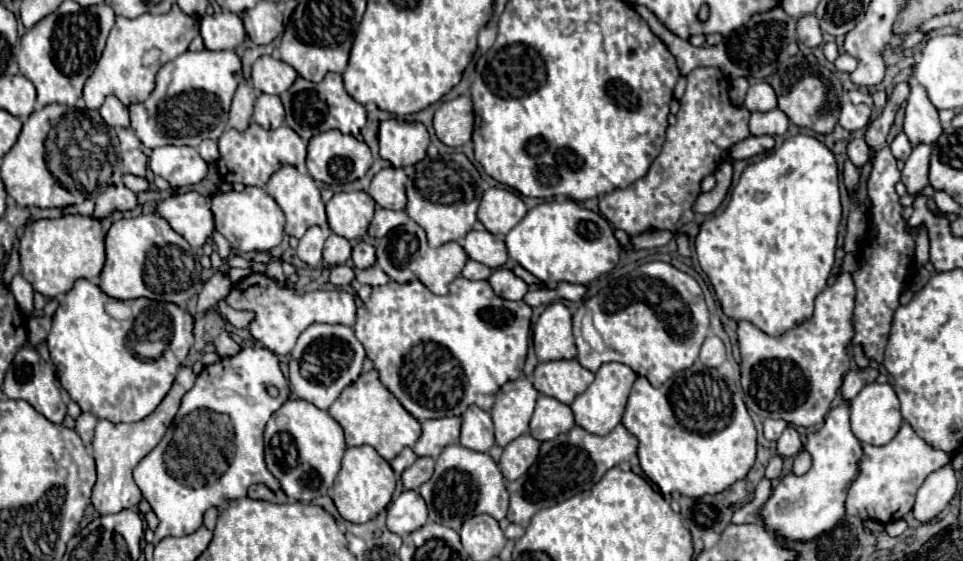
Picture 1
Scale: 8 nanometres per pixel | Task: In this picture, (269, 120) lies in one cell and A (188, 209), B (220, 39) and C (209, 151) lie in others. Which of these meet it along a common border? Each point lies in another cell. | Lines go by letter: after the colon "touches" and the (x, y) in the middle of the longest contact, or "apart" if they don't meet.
A: apart
B: apart
C: apart

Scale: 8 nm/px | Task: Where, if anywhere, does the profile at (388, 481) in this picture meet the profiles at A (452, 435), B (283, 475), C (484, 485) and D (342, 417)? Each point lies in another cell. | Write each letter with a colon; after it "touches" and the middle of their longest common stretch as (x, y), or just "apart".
A: apart
B: touches (339, 471)
C: apart
D: touches (374, 449)

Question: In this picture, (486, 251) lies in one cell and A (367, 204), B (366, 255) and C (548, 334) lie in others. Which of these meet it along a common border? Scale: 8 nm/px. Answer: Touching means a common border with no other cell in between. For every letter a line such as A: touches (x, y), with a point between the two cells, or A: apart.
A: apart
B: apart
C: apart

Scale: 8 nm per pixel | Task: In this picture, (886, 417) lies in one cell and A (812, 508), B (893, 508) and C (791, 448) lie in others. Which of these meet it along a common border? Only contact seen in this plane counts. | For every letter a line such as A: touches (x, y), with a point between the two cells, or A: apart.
A: touches (850, 426)
B: touches (885, 443)
C: apart

